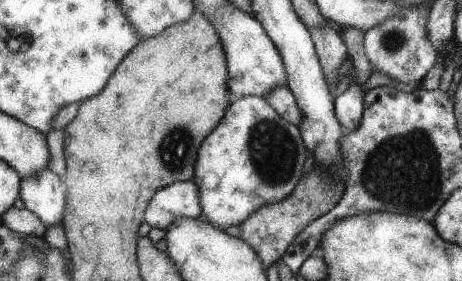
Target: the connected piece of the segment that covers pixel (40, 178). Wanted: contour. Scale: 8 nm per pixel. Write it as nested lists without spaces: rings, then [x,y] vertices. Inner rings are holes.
[[[48,169],[43,170],[41,174],[35,174],[31,178],[22,178],[19,199],[23,201],[25,209],[33,212],[41,224],[45,228],[51,226],[62,226],[64,221],[64,214],[66,212],[67,196],[65,196],[65,188],[61,188],[61,180],[50,172]]]

